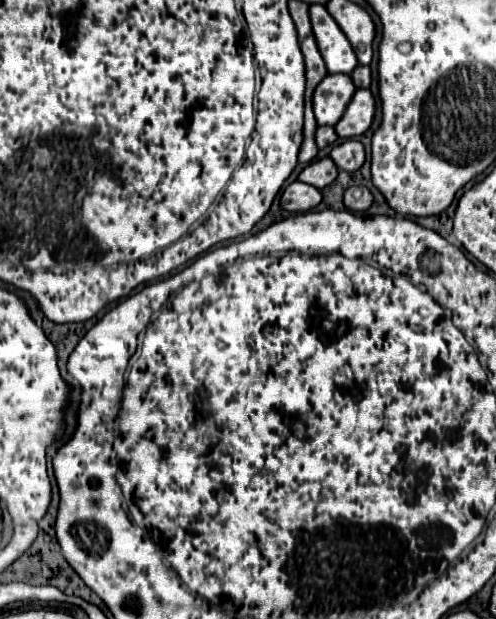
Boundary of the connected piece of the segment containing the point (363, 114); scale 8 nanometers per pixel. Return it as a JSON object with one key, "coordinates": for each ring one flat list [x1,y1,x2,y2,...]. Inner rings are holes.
{"coordinates":[[359,88,351,100,351,104,347,106,347,112,343,114,343,118,339,120,339,124,335,124,335,132,341,138,355,138,361,136,363,132,369,130,369,126,373,124,375,118,375,96,371,90,367,88]]}

